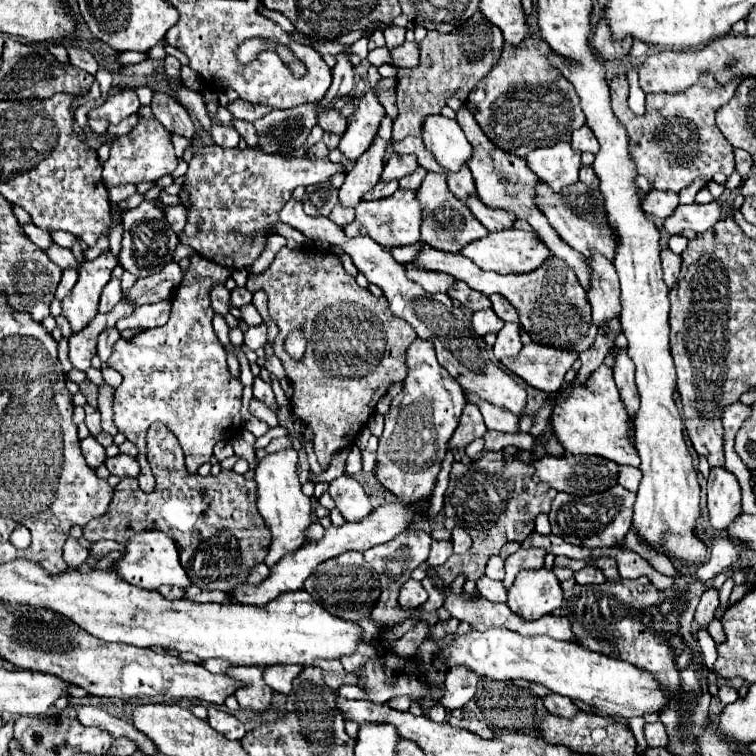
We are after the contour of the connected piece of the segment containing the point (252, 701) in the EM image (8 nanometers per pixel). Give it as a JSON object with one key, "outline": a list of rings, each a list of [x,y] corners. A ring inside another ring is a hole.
{"outline":[[[229,667],[227,675],[235,681],[241,681],[243,687],[235,691],[235,697],[241,705],[241,709],[261,713],[269,709],[273,689],[265,685],[261,677],[261,667]]]}

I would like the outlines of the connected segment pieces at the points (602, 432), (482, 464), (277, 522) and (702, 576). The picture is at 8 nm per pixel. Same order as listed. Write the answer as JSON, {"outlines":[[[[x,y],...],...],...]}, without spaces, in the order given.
{"outlines":[[[[601,365],[589,379],[587,387],[561,389],[555,395],[555,405],[551,411],[551,425],[555,437],[573,455],[601,455],[619,465],[639,467],[641,459],[635,449],[633,435],[629,431],[629,415],[613,381],[611,367]]],[[[489,451],[483,459],[473,463],[457,461],[451,471],[451,481],[445,491],[445,515],[455,519],[473,539],[471,549],[465,555],[453,555],[445,565],[437,569],[437,577],[443,583],[453,583],[457,575],[465,575],[467,579],[479,579],[485,575],[485,565],[491,555],[499,555],[499,549],[507,541],[523,541],[529,533],[533,533],[533,519],[539,513],[547,513],[557,495],[553,487],[547,483],[533,481],[535,465],[517,461],[515,467],[501,467],[499,453]]],[[[287,449],[267,455],[265,459],[261,459],[259,467],[255,469],[257,507],[261,517],[265,519],[265,527],[271,533],[271,547],[265,557],[265,563],[269,567],[273,567],[287,553],[295,553],[305,543],[309,543],[305,531],[313,523],[313,509],[311,509],[311,499],[301,491],[301,483],[295,473],[295,467],[297,467],[297,451]]],[[[713,539],[711,541],[711,557],[707,563],[701,565],[701,569],[695,571],[695,577],[701,581],[701,583],[709,583],[715,579],[717,573],[725,571],[727,567],[731,567],[737,557],[739,557],[739,551],[741,551],[741,545],[733,543],[733,539]]]]}

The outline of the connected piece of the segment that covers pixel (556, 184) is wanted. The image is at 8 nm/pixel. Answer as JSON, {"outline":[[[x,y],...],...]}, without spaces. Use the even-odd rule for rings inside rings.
{"outline":[[[559,141],[553,147],[539,147],[531,151],[525,161],[553,191],[579,181],[581,153],[573,151],[567,141]]]}

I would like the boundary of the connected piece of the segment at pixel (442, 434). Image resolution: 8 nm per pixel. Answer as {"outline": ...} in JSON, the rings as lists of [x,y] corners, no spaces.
{"outline":[[[415,339],[407,353],[407,377],[401,393],[391,401],[385,415],[385,429],[379,437],[375,477],[401,501],[421,501],[433,493],[441,461],[447,453],[447,441],[453,435],[461,411],[467,405],[465,393],[457,381],[437,363],[433,343]]]}

